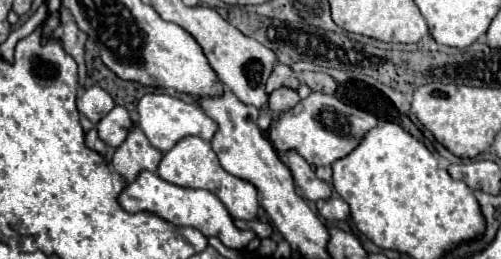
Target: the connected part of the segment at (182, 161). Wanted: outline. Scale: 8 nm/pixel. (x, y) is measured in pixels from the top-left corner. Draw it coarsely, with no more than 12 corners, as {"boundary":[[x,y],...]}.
{"boundary":[[203,138],[179,140],[157,174],[213,192],[227,212],[253,220],[257,188],[225,172]]}

